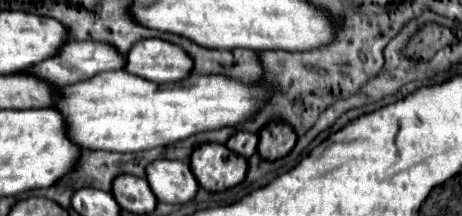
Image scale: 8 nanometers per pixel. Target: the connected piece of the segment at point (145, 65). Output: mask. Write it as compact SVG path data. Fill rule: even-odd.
M162 38L140 40L128 52L128 72L152 82L174 82L190 76L194 58L180 46Z

